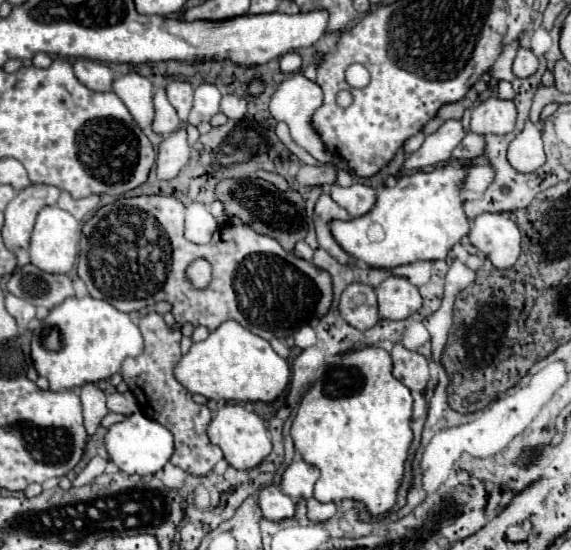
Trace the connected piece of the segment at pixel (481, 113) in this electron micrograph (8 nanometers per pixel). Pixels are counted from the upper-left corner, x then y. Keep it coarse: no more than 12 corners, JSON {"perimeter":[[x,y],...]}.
{"perimeter":[[498,97],[474,105],[470,131],[514,131],[516,105]]}

